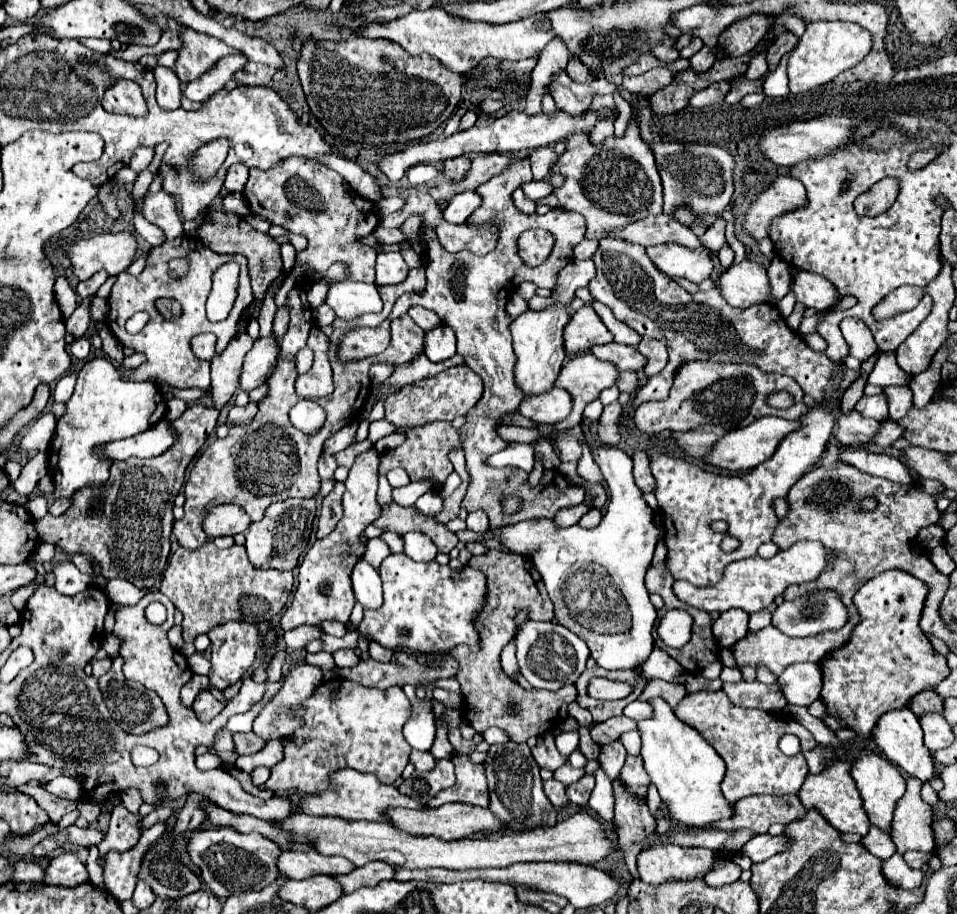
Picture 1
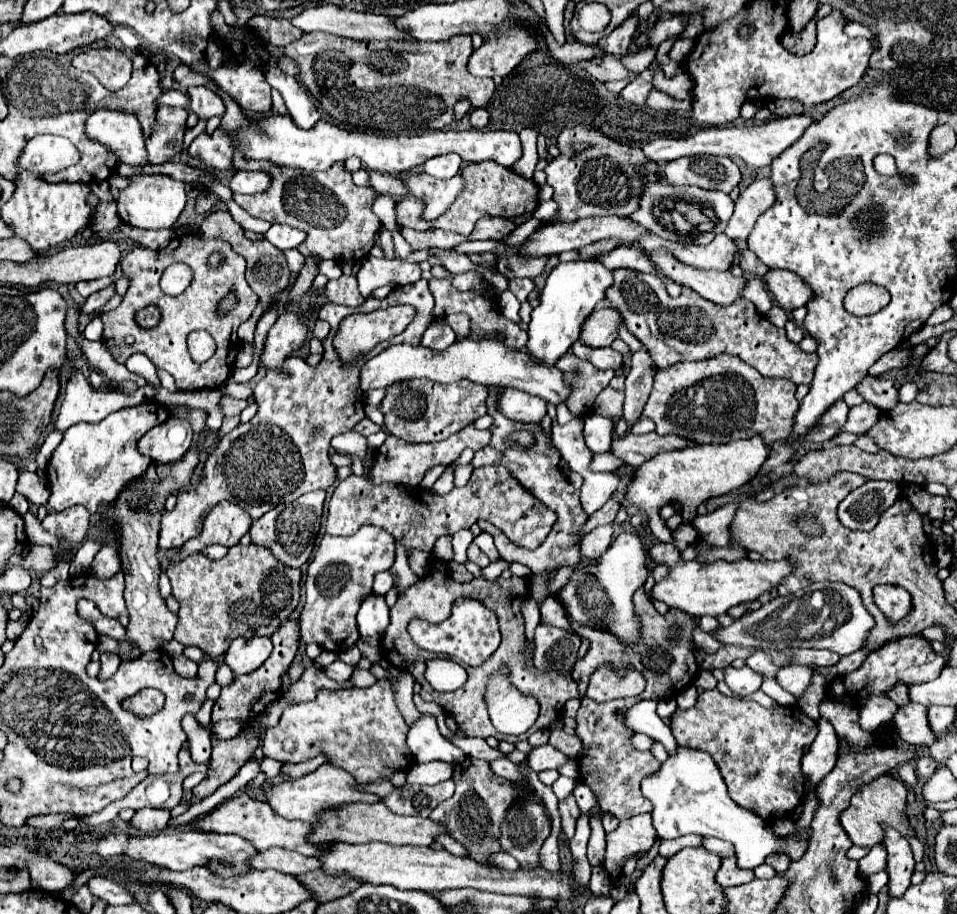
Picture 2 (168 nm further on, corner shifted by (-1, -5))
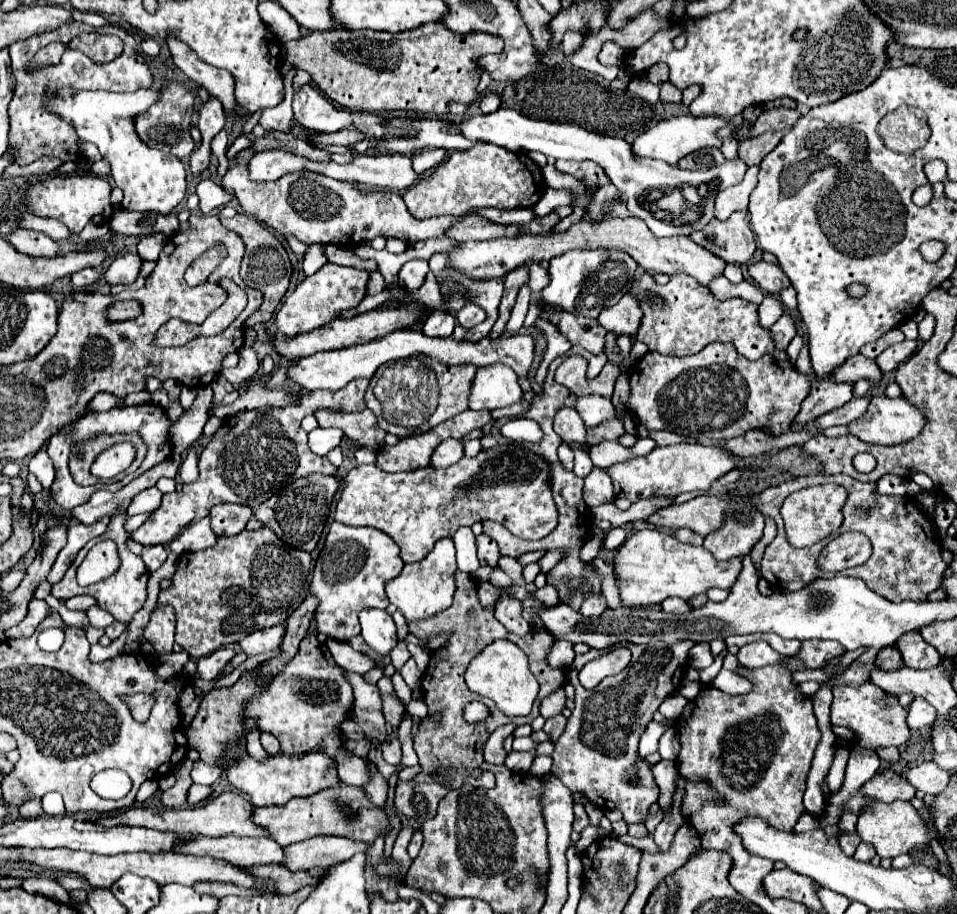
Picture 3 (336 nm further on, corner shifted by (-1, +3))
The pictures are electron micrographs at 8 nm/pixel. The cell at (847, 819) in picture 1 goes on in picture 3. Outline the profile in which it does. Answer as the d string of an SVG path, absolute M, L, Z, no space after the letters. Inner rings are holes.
M870 800L868 808L862 810L860 816L858 816L856 832L862 838L862 842L872 844L876 848L876 854L880 858L906 854L910 848L926 850L930 836L934 836L934 832L928 828L928 824L924 824L920 820L916 808L910 802L904 802L904 800L894 800L890 804L884 804L884 802L878 802L878 800Z

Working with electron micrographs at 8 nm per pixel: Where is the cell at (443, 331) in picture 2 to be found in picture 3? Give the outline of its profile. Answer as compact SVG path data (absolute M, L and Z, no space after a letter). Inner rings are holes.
M432 310L432 314L428 316L428 320L422 326L422 332L426 336L452 336L456 326L454 316L450 316L448 312L442 310Z

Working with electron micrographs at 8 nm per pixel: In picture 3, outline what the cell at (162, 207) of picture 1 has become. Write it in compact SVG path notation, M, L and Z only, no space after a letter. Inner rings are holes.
M62 88L54 94L50 104L46 104L52 112L58 112L82 140L98 146L102 158L112 166L112 178L116 186L124 192L122 208L128 212L170 214L186 194L186 172L182 162L176 156L146 146L134 128L134 116L146 112L146 108L158 102L160 96L162 92L154 88L140 88L136 92L80 92Z

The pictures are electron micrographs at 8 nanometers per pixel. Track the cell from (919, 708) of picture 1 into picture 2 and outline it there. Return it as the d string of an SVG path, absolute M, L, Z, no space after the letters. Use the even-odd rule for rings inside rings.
M896 684L894 688L888 690L888 696L890 696L898 706L910 702L910 698L908 698L908 686L906 686L906 684Z

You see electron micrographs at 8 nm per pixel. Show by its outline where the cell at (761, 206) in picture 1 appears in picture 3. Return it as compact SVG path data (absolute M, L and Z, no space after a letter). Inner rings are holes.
M752 166L746 170L746 176L740 184L730 186L722 190L716 198L716 218L718 220L728 220L730 214L734 212L746 212L748 210L748 198L750 192L758 184L758 166Z

